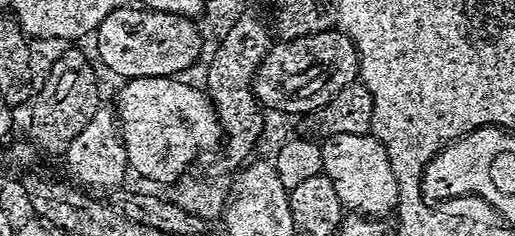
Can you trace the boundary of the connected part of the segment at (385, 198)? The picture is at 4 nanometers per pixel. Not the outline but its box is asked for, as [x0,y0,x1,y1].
[321,134,399,217]

